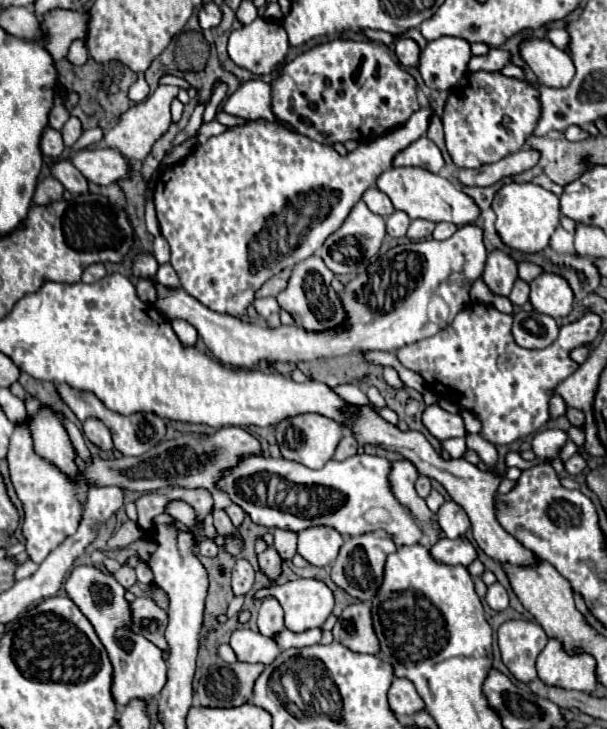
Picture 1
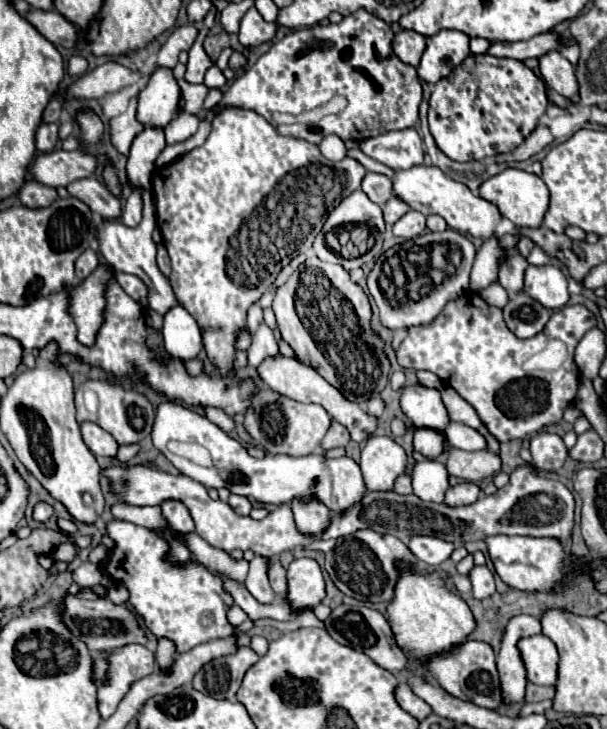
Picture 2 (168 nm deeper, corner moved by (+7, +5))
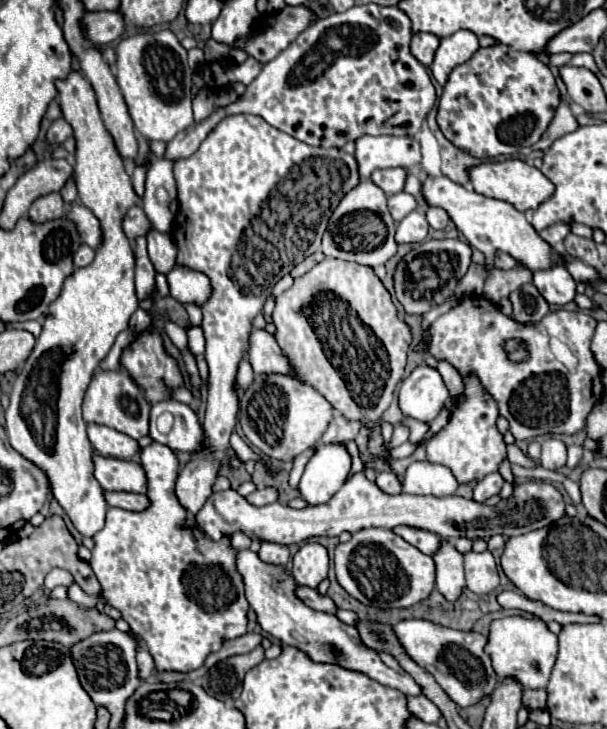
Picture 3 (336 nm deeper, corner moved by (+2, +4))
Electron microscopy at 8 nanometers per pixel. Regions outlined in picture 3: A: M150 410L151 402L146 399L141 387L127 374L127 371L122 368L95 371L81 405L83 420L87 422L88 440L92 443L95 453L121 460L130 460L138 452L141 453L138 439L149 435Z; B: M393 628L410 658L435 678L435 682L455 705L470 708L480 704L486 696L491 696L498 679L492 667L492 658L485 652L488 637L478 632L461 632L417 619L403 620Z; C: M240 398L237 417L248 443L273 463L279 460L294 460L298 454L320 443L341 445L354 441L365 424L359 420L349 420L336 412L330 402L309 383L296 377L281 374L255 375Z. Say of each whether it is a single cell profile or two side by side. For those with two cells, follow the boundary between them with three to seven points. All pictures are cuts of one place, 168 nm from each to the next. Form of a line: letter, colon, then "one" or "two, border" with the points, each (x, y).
A: two, border (87, 423), (93, 422), (107, 425), (126, 433), (137, 441)
B: one
C: two, border (335, 411), (321, 436), (321, 442)

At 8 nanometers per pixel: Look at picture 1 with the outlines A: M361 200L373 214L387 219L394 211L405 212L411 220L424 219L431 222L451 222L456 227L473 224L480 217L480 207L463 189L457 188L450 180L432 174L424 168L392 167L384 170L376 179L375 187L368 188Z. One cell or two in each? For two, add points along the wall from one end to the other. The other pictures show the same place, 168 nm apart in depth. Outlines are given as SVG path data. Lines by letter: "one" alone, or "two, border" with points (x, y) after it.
A: two, border (375, 187), (390, 200), (395, 210)

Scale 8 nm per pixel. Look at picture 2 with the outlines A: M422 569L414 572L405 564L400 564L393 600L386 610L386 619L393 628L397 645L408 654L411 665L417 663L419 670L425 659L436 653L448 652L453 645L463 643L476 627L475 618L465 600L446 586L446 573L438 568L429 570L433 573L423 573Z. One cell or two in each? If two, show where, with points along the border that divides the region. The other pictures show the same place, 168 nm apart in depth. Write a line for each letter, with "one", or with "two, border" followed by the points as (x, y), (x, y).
A: one

